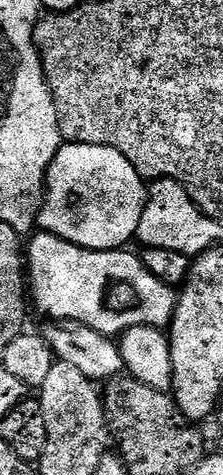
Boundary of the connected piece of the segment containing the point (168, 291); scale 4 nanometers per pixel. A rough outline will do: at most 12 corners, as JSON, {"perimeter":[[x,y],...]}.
{"perimeter":[[27,240],[31,302],[109,337],[167,328],[177,292],[128,249]]}

